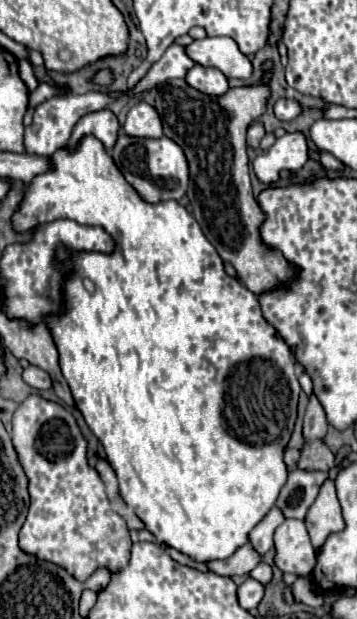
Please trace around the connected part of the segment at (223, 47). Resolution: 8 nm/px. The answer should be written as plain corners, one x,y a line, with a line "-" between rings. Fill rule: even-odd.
204,38
186,46
186,54
202,66
218,68
226,78
248,78
252,74
250,60
238,52
230,38

